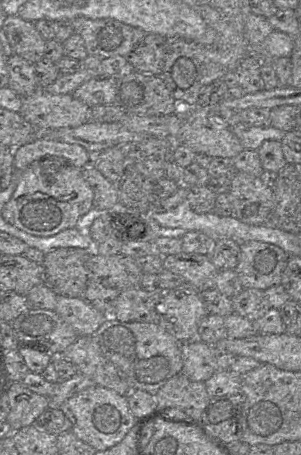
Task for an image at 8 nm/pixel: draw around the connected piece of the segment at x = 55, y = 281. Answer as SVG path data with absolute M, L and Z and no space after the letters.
M57 248L44 254L45 284L57 295L82 297L88 285L87 261L92 250Z

